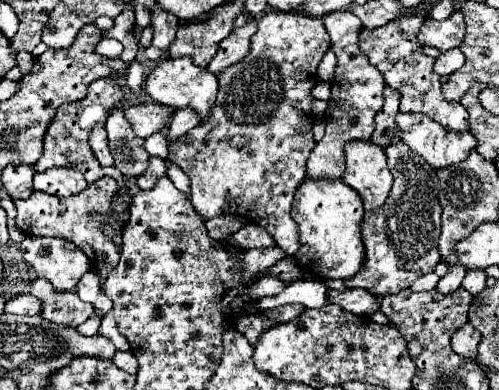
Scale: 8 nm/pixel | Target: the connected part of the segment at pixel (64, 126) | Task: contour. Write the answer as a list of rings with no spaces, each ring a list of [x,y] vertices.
[[[112,77],[98,79],[98,81],[90,83],[86,99],[82,99],[78,103],[64,103],[62,107],[58,107],[58,111],[56,111],[56,115],[54,115],[54,119],[52,119],[46,135],[44,135],[42,157],[38,159],[38,163],[34,165],[34,169],[36,171],[46,171],[46,169],[52,169],[52,167],[78,169],[88,183],[94,183],[96,179],[100,179],[104,175],[110,175],[110,177],[114,177],[118,181],[118,193],[122,195],[122,199],[128,201],[130,199],[130,191],[128,191],[124,175],[116,167],[102,167],[98,163],[98,159],[94,159],[94,153],[90,151],[90,145],[88,145],[88,133],[92,131],[92,127],[96,123],[104,123],[106,115],[110,115],[110,109],[118,107],[124,101],[126,89],[128,87],[120,85]]]

